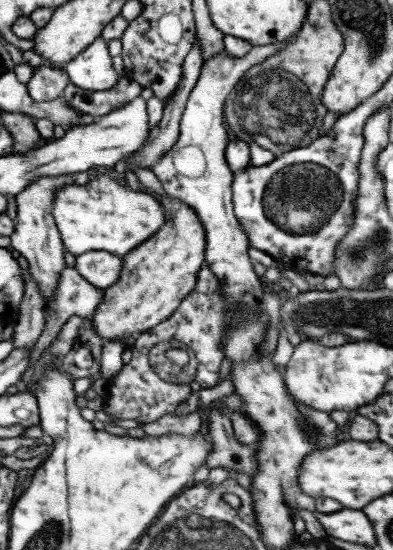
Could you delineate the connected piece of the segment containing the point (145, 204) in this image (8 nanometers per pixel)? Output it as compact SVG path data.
M111 172L90 178L85 185L61 185L56 189L52 216L64 247L75 257L88 251L127 255L148 241L164 225L164 208L148 191L134 191Z

